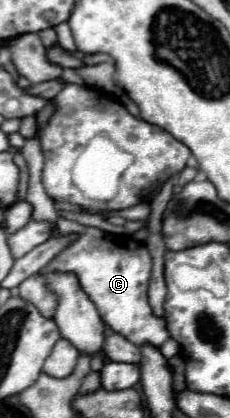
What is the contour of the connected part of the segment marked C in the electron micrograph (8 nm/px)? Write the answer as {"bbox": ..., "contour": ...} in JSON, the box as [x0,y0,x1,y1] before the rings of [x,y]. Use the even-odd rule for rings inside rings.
{"bbox":[19,137,169,347],"contour":[[[37,137],[29,139],[25,143],[25,147],[21,149],[21,153],[23,153],[23,157],[27,161],[27,169],[29,169],[29,195],[25,201],[29,201],[29,205],[33,205],[31,219],[53,221],[53,225],[57,225],[57,229],[53,229],[53,237],[63,237],[65,233],[73,233],[75,241],[73,241],[73,245],[67,245],[53,261],[49,261],[49,265],[45,265],[45,269],[41,269],[41,273],[35,273],[33,277],[25,279],[19,285],[19,297],[25,301],[33,301],[33,305],[37,305],[37,309],[41,309],[43,317],[53,317],[53,309],[57,309],[57,297],[53,297],[53,293],[49,293],[49,287],[45,285],[45,273],[77,273],[81,287],[85,289],[85,293],[89,293],[89,299],[97,305],[97,311],[99,311],[103,323],[109,325],[109,329],[113,329],[115,333],[121,333],[123,337],[129,337],[129,341],[133,341],[133,345],[137,345],[137,347],[141,347],[141,345],[161,347],[169,339],[169,333],[165,329],[165,321],[155,317],[147,303],[147,287],[149,287],[149,277],[151,277],[151,269],[153,269],[153,259],[151,259],[145,243],[135,241],[129,235],[103,233],[101,229],[87,227],[77,221],[59,217],[55,213],[53,201],[49,199],[49,195],[43,191],[43,185],[41,185],[43,153],[39,147],[39,139]]]}

